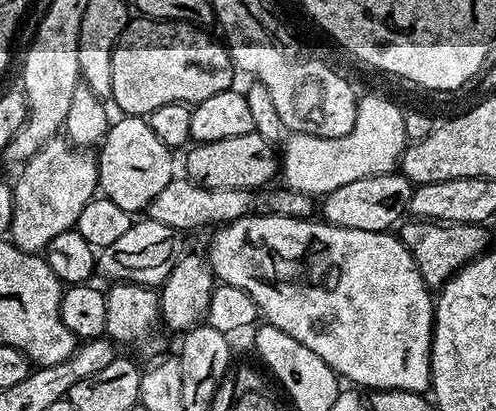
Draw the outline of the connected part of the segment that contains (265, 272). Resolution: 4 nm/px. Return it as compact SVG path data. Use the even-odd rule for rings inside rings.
M254 213L251 215L247 215L243 218L237 218L230 223L222 224L218 229L217 233L214 235L213 240L209 243L209 255L207 254L207 262L209 264L209 268L212 269L214 276L221 282L227 283L231 285L233 288L243 289L249 296L252 297L252 300L255 301L258 312L264 317L264 320L275 328L283 329L288 336L295 338L299 341L300 344L303 344L307 347L307 349L311 349L316 356L322 357L323 361L327 362L327 365L332 368L334 372L338 374L340 378L345 378L353 381L354 386L360 387L369 387L370 390L400 390L407 392L415 392L417 394L424 394L432 384L432 375L430 373L430 349L433 346L433 325L434 325L434 317L436 315L435 310L435 301L430 291L430 288L427 286L426 282L420 275L420 271L416 264L416 261L413 257L413 254L404 243L399 239L396 234L392 232L382 232L382 231L373 231L373 230L363 230L363 229L347 229L345 226L335 226L333 224L329 224L324 221L316 219L299 219L299 218L287 218L282 215L270 215L268 213Z

